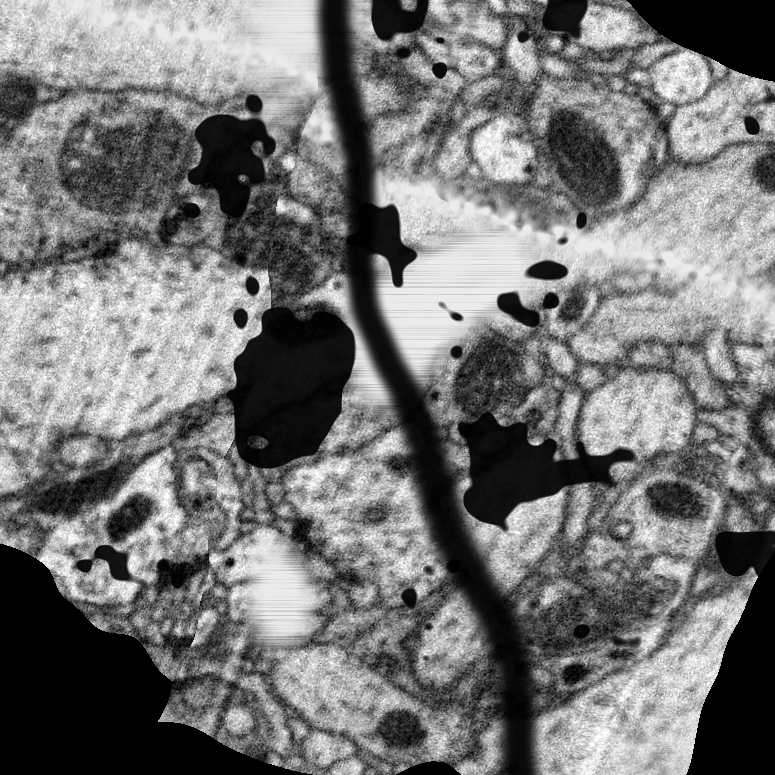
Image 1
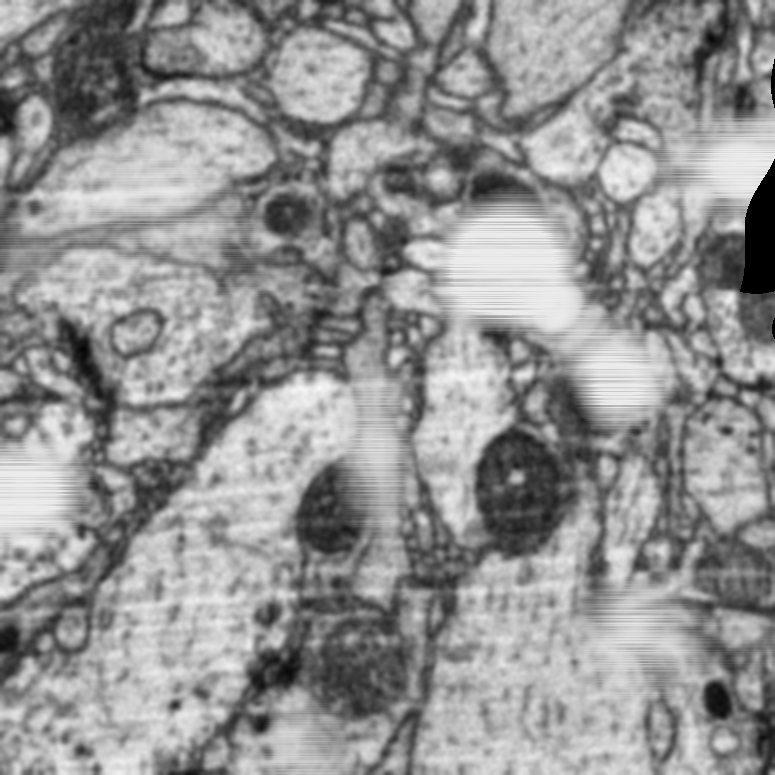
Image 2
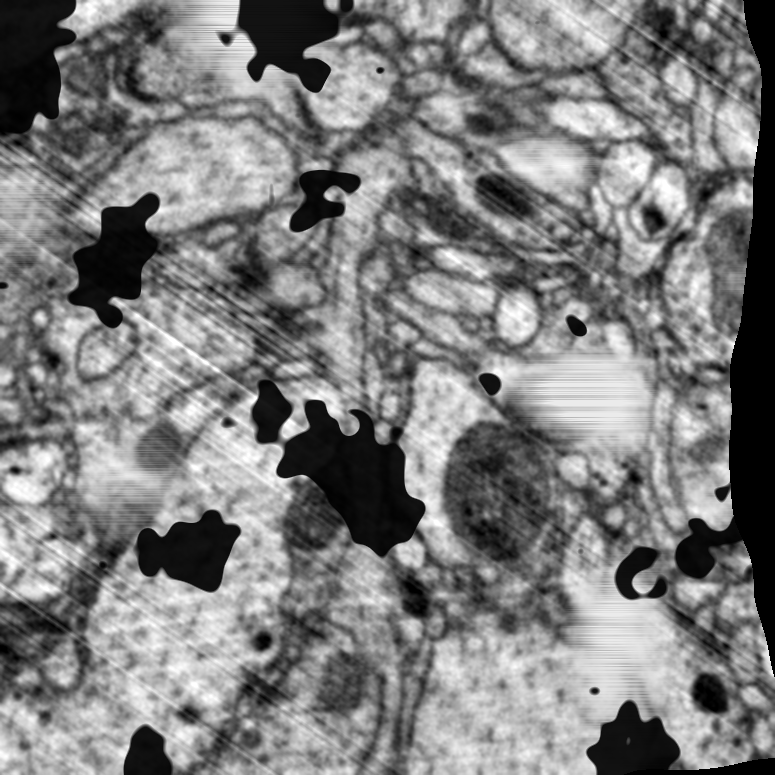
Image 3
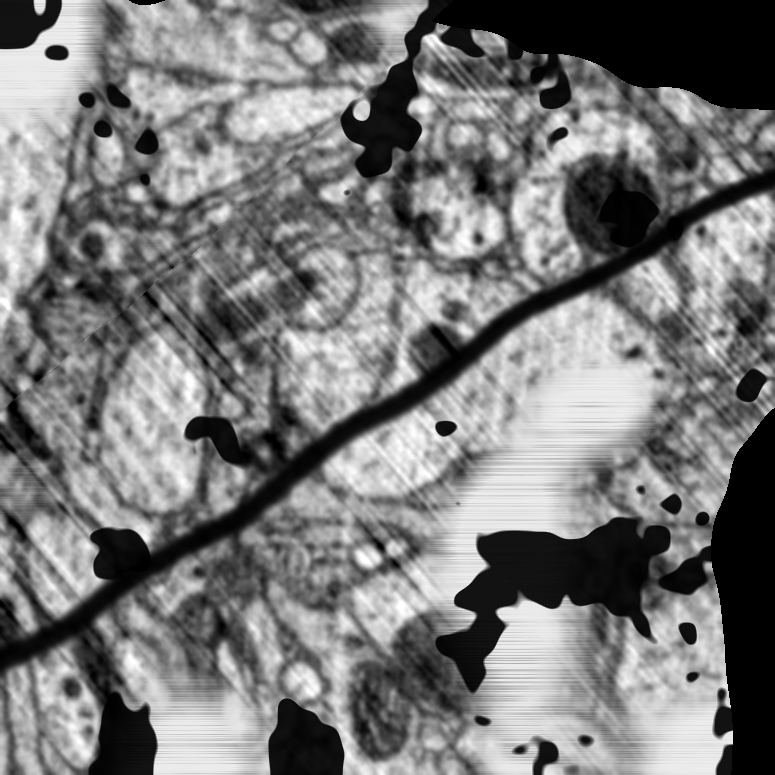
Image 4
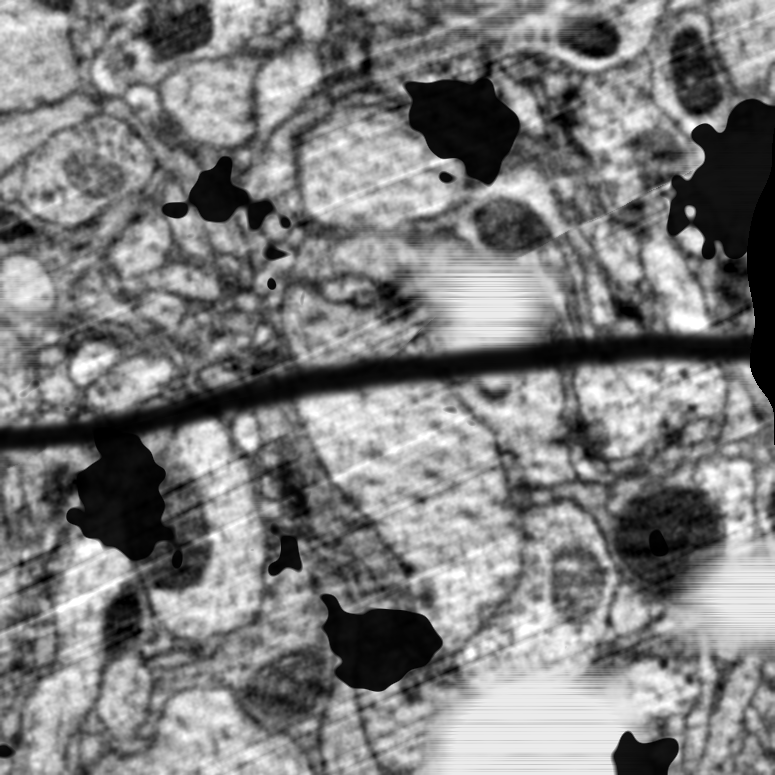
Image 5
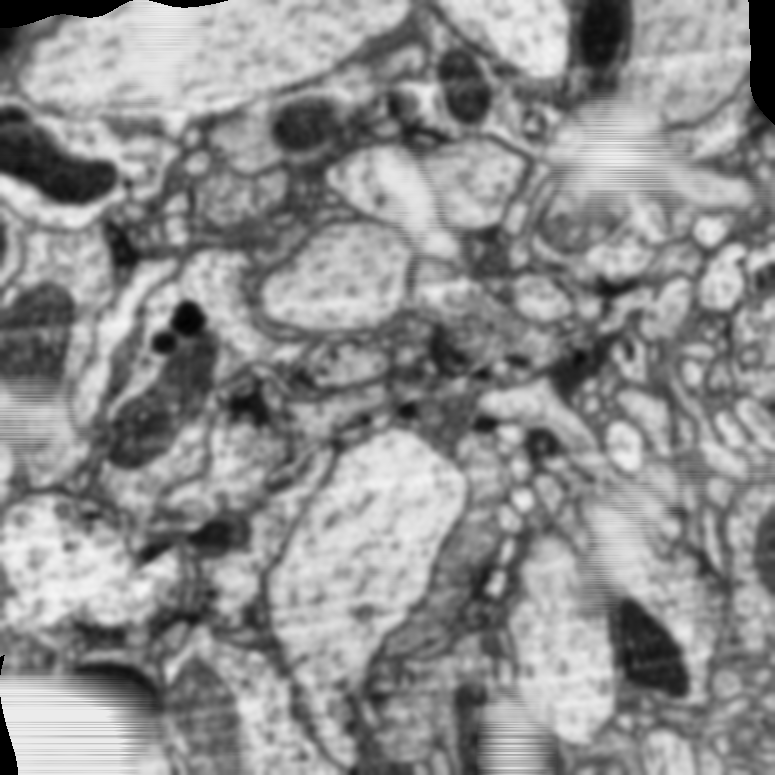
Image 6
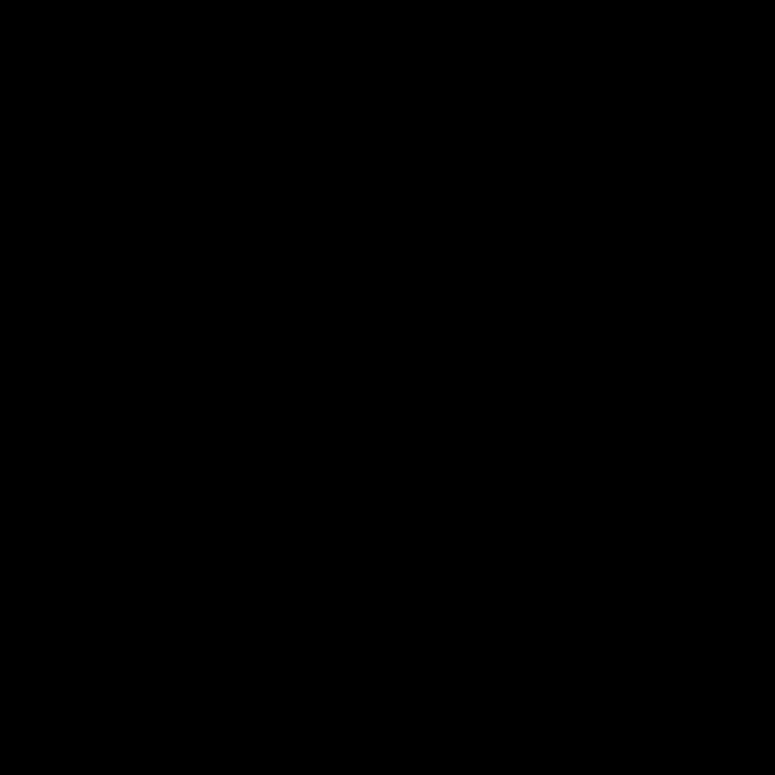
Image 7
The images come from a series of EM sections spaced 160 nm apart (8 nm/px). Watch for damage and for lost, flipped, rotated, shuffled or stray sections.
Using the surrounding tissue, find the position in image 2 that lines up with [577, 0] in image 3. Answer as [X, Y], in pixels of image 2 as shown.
[586, 9]

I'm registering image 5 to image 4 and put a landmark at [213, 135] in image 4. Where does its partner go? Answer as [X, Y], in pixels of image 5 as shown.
[655, 145]

